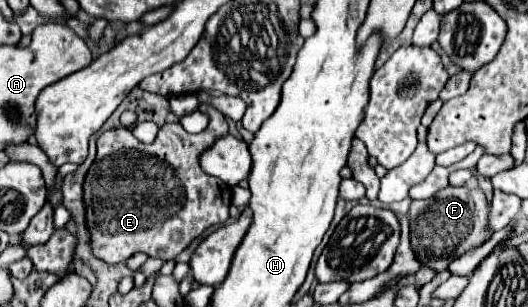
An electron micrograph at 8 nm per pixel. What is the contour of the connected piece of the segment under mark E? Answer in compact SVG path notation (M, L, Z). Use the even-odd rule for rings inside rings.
M201 104L202 112L210 116L210 124L200 134L188 134L178 122L160 126L160 132L152 144L144 144L134 138L130 128L114 128L98 138L98 156L86 176L84 182L84 202L86 202L86 220L92 234L94 254L108 262L118 264L134 256L136 252L144 252L152 258L172 260L176 258L194 238L198 238L204 230L216 224L224 224L228 220L228 206L232 198L232 188L206 174L200 166L200 156L214 144L220 136L228 134L228 124L220 110L214 106Z

